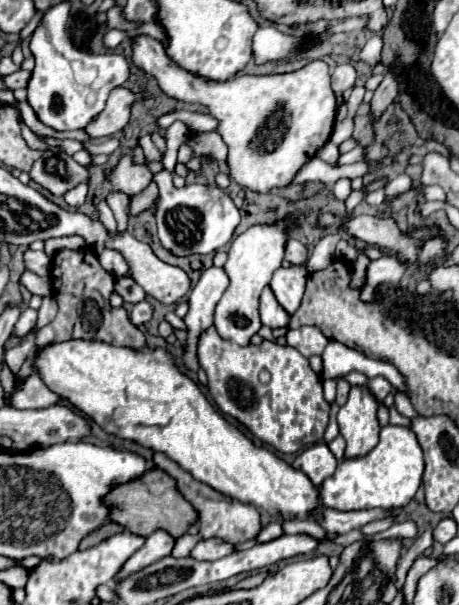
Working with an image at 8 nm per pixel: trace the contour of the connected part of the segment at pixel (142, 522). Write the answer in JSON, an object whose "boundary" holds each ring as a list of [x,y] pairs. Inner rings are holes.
{"boundary":[[[148,470],[144,478],[138,478],[136,482],[128,482],[128,486],[118,486],[108,494],[108,504],[114,506],[112,510],[112,524],[118,526],[118,530],[132,530],[136,534],[152,534],[154,530],[166,530],[172,538],[184,536],[194,522],[198,522],[198,512],[194,506],[178,492],[176,480],[168,476],[164,470]],[[150,524],[150,532],[146,532]]]}

